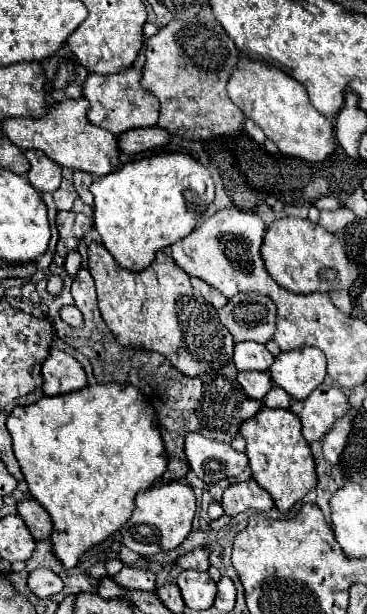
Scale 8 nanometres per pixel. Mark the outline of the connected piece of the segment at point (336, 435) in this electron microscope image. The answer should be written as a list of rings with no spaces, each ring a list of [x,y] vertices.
[[[342,418],[340,422],[336,422],[336,426],[332,428],[332,432],[326,434],[326,438],[322,442],[322,454],[324,454],[326,462],[338,464],[338,458],[340,458],[342,452],[332,452],[332,448],[334,446],[336,448],[344,448],[348,432],[350,432],[350,418]]]

